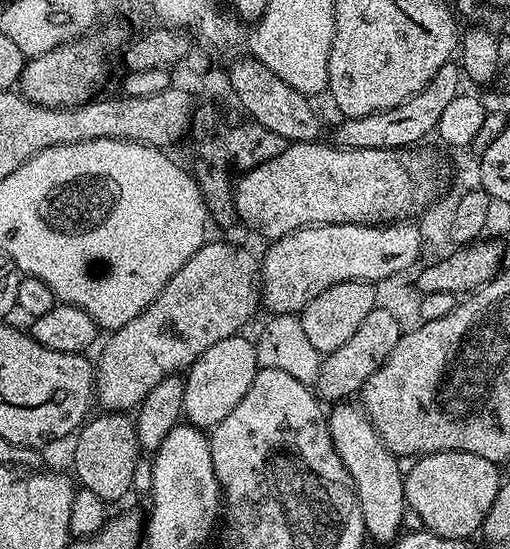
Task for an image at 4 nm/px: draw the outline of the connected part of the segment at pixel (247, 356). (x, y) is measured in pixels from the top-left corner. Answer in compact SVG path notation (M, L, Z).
M237 334L210 346L184 376L182 413L185 421L201 430L214 428L242 400L259 369L255 343L245 335Z

